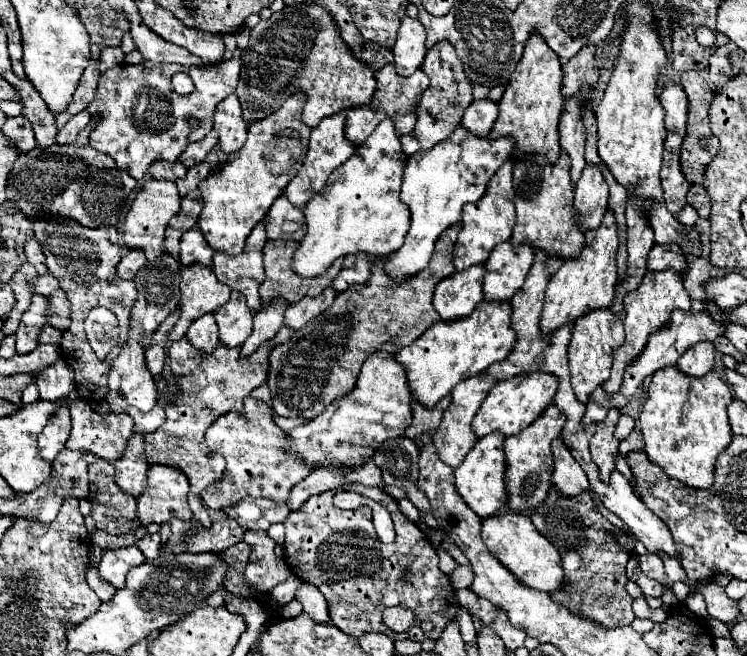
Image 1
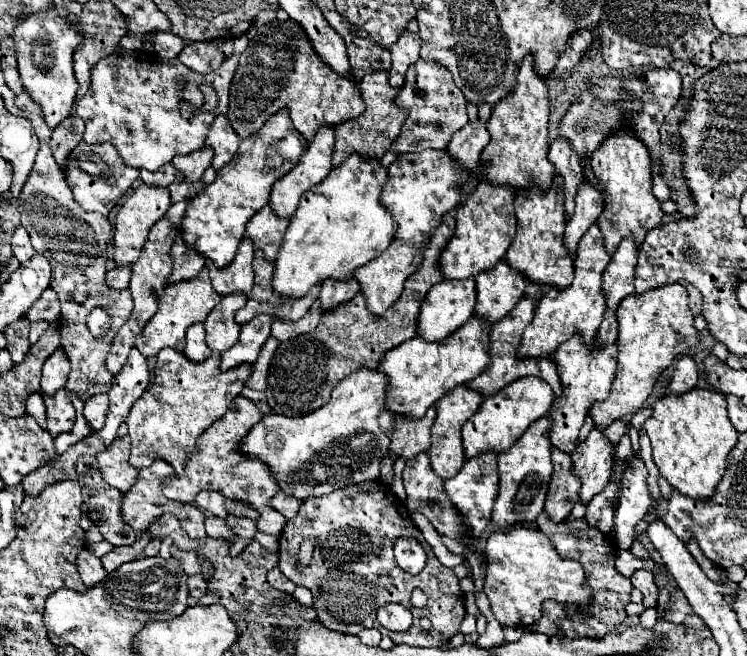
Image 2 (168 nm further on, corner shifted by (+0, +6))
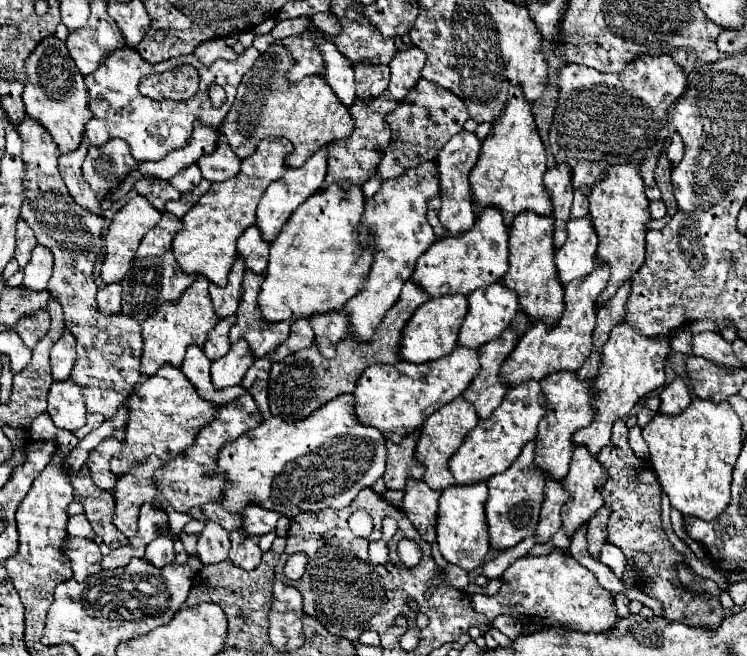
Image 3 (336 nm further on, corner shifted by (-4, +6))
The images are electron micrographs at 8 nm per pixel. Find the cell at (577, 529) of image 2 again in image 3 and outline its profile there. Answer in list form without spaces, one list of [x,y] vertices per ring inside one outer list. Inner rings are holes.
[[[601,507],[599,513],[589,521],[587,525],[587,541],[589,541],[589,553],[599,559],[599,551],[603,543],[607,541],[607,519],[611,515],[611,507]]]

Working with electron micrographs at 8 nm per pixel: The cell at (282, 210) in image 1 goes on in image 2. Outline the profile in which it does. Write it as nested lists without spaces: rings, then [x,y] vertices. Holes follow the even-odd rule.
[[[265,205],[249,223],[245,229],[245,237],[249,237],[255,247],[265,251],[265,259],[273,261],[279,253],[279,247],[283,243],[283,235],[287,231],[287,217],[277,217],[271,205]]]

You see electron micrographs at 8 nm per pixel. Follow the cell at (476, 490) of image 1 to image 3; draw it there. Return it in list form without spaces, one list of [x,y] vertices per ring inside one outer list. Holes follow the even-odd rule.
[[[473,483],[473,485],[453,485],[443,491],[439,499],[439,513],[437,513],[437,545],[439,553],[445,561],[463,567],[465,571],[473,571],[485,561],[485,555],[489,551],[489,535],[487,535],[487,523],[485,523],[485,499],[489,495],[489,489],[485,483]]]

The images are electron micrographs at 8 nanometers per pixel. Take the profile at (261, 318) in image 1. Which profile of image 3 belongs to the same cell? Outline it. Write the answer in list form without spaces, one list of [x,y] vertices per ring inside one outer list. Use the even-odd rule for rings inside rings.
[[[243,339],[231,345],[229,353],[211,365],[211,383],[217,389],[227,389],[233,385],[241,385],[245,371],[253,365],[253,355]]]

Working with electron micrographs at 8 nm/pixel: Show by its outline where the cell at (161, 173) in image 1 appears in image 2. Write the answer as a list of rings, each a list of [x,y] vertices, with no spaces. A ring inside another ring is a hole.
[[[141,169],[141,179],[143,179],[143,183],[147,183],[151,187],[167,187],[171,183],[171,179],[163,171],[147,171],[147,169]]]

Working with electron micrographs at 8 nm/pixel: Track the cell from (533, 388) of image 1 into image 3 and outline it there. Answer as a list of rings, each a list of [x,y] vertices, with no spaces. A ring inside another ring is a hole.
[[[527,381],[519,387],[509,389],[503,403],[493,411],[493,415],[485,421],[479,421],[477,427],[465,437],[465,443],[459,447],[459,451],[449,459],[449,471],[455,477],[455,485],[487,481],[491,475],[509,469],[511,463],[519,457],[521,449],[537,437],[535,427],[539,425],[539,419],[543,419],[543,411],[545,401],[539,383]]]

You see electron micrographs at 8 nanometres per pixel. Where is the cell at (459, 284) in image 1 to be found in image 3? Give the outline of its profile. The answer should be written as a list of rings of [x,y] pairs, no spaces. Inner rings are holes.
[[[447,295],[439,299],[425,301],[409,319],[401,333],[399,341],[399,357],[411,363],[425,363],[439,357],[445,357],[453,351],[457,343],[457,333],[467,315],[467,297],[463,295]]]

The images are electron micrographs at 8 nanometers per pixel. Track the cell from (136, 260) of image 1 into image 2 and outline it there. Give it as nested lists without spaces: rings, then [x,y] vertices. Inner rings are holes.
[[[131,265],[129,267],[113,267],[107,273],[107,285],[113,289],[125,289],[131,279]]]

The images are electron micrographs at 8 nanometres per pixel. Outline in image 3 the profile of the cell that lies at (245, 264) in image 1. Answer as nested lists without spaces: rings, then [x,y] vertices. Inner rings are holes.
[[[237,259],[235,265],[229,271],[229,279],[227,285],[223,289],[209,285],[209,295],[213,301],[213,311],[217,315],[217,319],[225,319],[231,317],[237,311],[239,305],[239,297],[241,297],[241,281],[243,281],[243,259]]]

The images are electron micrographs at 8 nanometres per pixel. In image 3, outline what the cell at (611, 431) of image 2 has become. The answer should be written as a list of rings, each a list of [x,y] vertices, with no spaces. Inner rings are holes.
[[[619,419],[613,425],[613,437],[611,443],[607,447],[601,449],[601,453],[597,455],[599,463],[603,463],[603,467],[607,469],[609,477],[607,477],[607,485],[603,487],[603,497],[605,503],[613,507],[613,513],[609,517],[607,523],[607,531],[609,537],[607,541],[615,547],[619,547],[623,551],[623,555],[627,557],[627,567],[637,569],[635,567],[635,555],[637,553],[647,553],[651,559],[647,563],[647,567],[637,571],[637,587],[653,597],[659,599],[665,607],[665,619],[669,621],[679,621],[679,623],[687,623],[693,627],[711,627],[715,629],[717,623],[721,623],[721,619],[725,619],[723,615],[723,607],[717,603],[703,603],[703,599],[695,599],[695,595],[691,595],[677,577],[677,565],[685,563],[685,555],[675,551],[673,545],[667,539],[667,533],[661,527],[661,485],[657,481],[657,475],[653,473],[651,465],[647,459],[639,459],[627,441],[627,425]]]

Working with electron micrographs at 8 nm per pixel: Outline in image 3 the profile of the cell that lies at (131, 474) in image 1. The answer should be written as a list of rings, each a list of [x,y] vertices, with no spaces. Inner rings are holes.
[[[111,437],[111,439],[103,439],[103,443],[99,443],[99,447],[95,447],[95,451],[91,451],[91,455],[87,457],[87,467],[91,471],[91,479],[103,491],[111,491],[117,483],[117,475],[111,473],[109,461],[121,449],[123,449],[123,443],[117,441],[115,437]]]

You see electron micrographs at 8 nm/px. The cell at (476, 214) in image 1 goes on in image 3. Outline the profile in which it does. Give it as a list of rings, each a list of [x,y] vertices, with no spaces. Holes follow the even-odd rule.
[[[485,209],[475,221],[473,229],[467,235],[459,237],[443,237],[435,241],[417,261],[415,273],[411,281],[419,285],[429,297],[443,295],[469,295],[479,287],[487,287],[491,283],[501,281],[505,271],[509,269],[509,229],[503,225],[503,215],[495,209]]]

